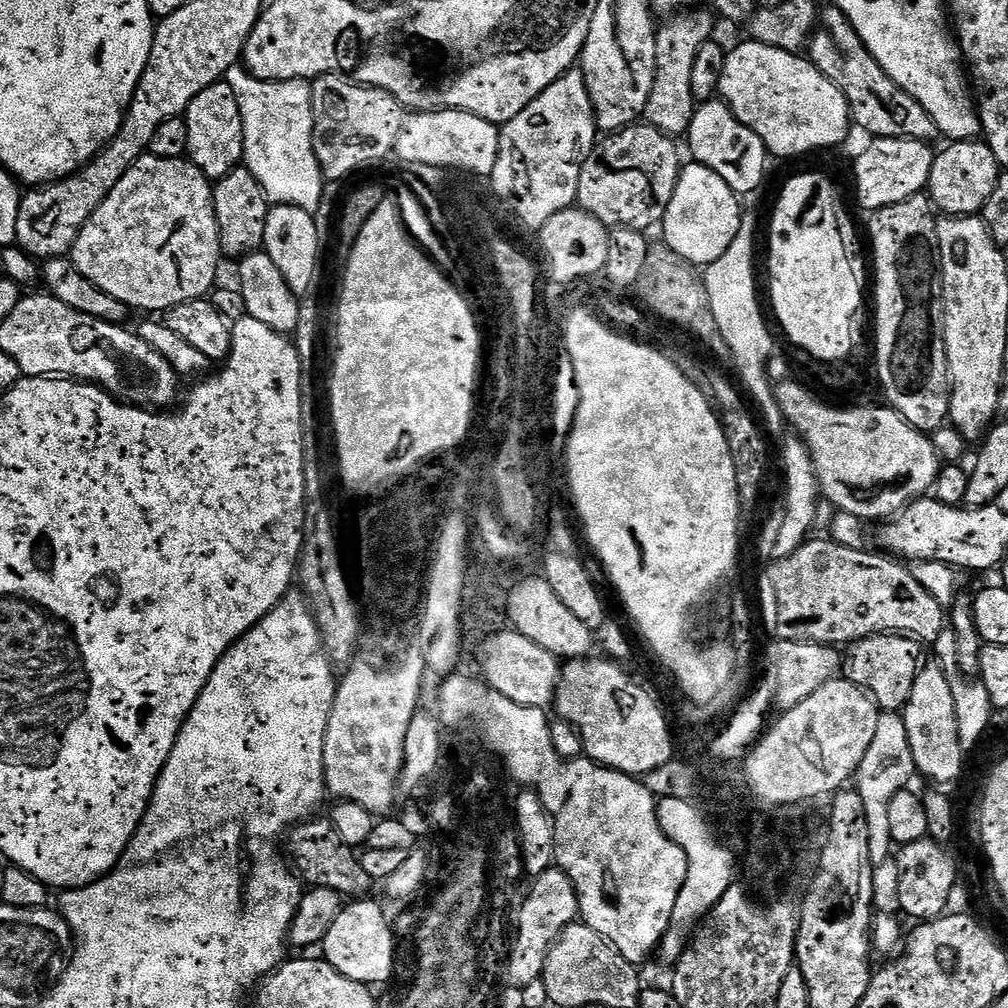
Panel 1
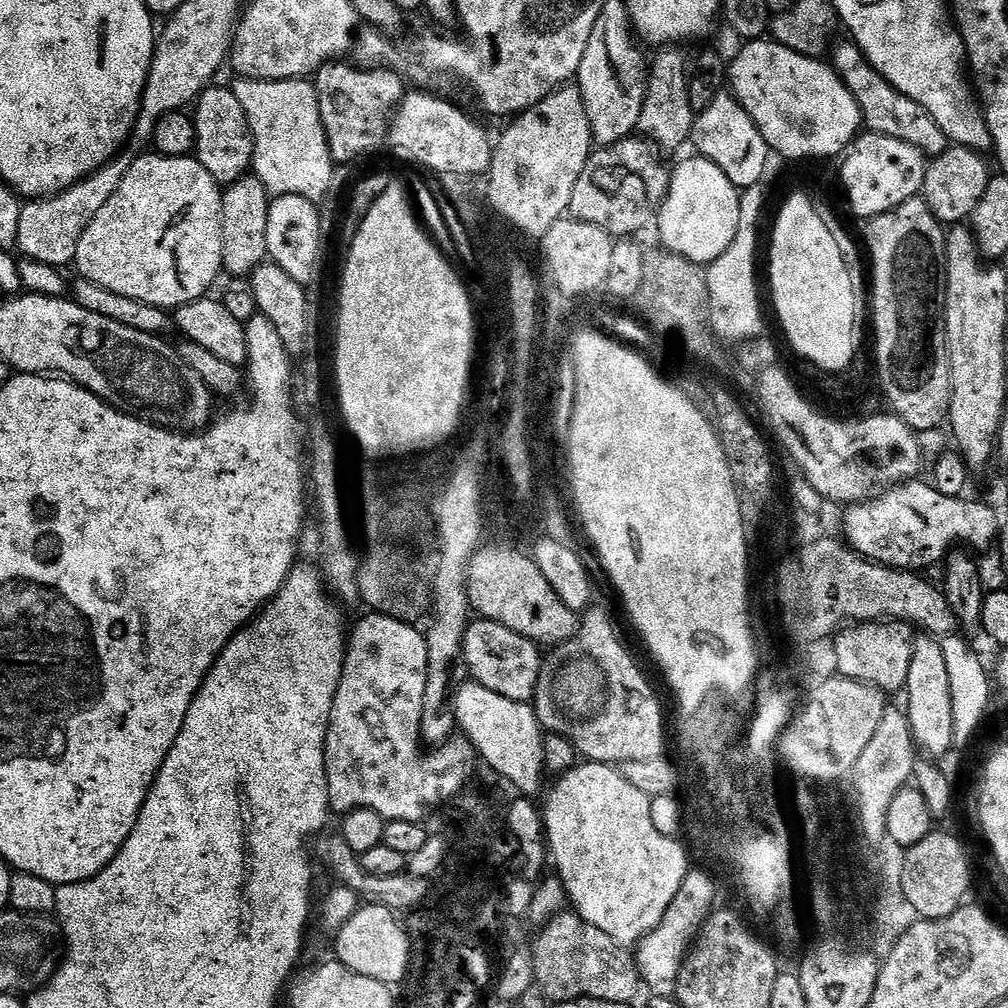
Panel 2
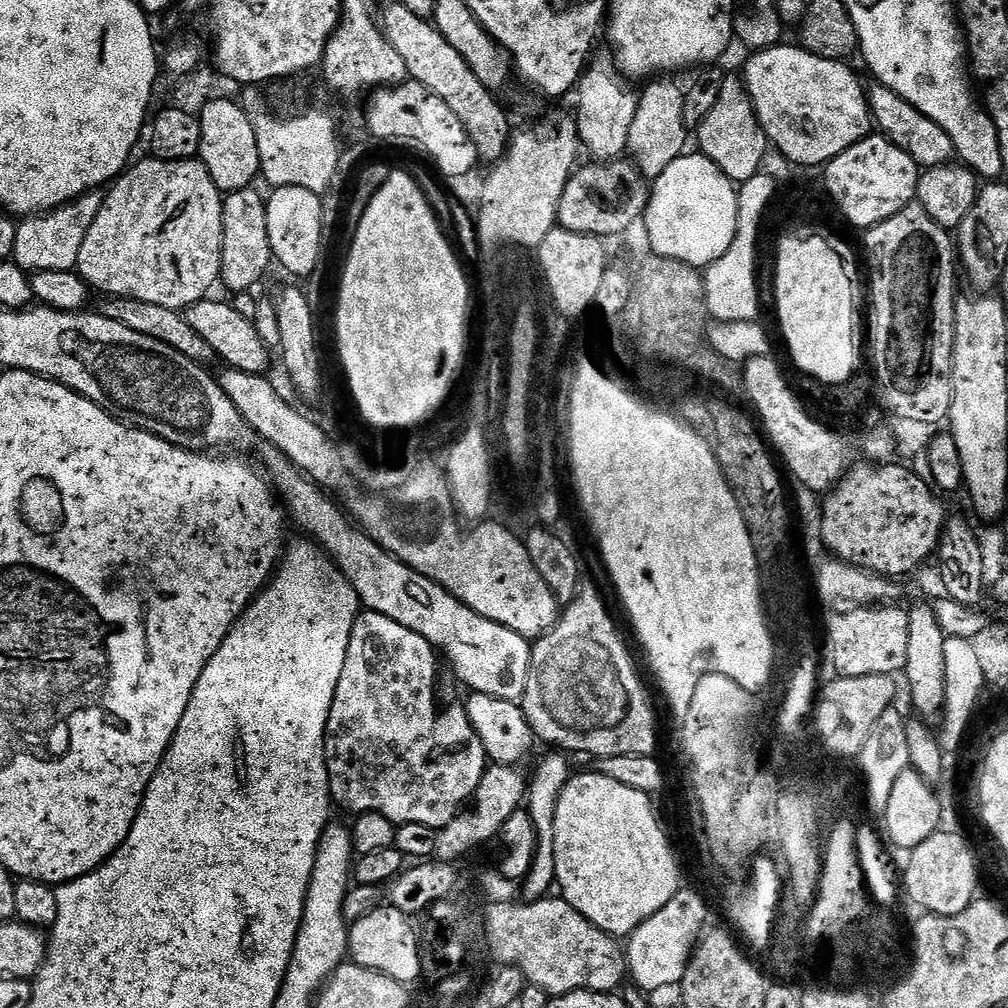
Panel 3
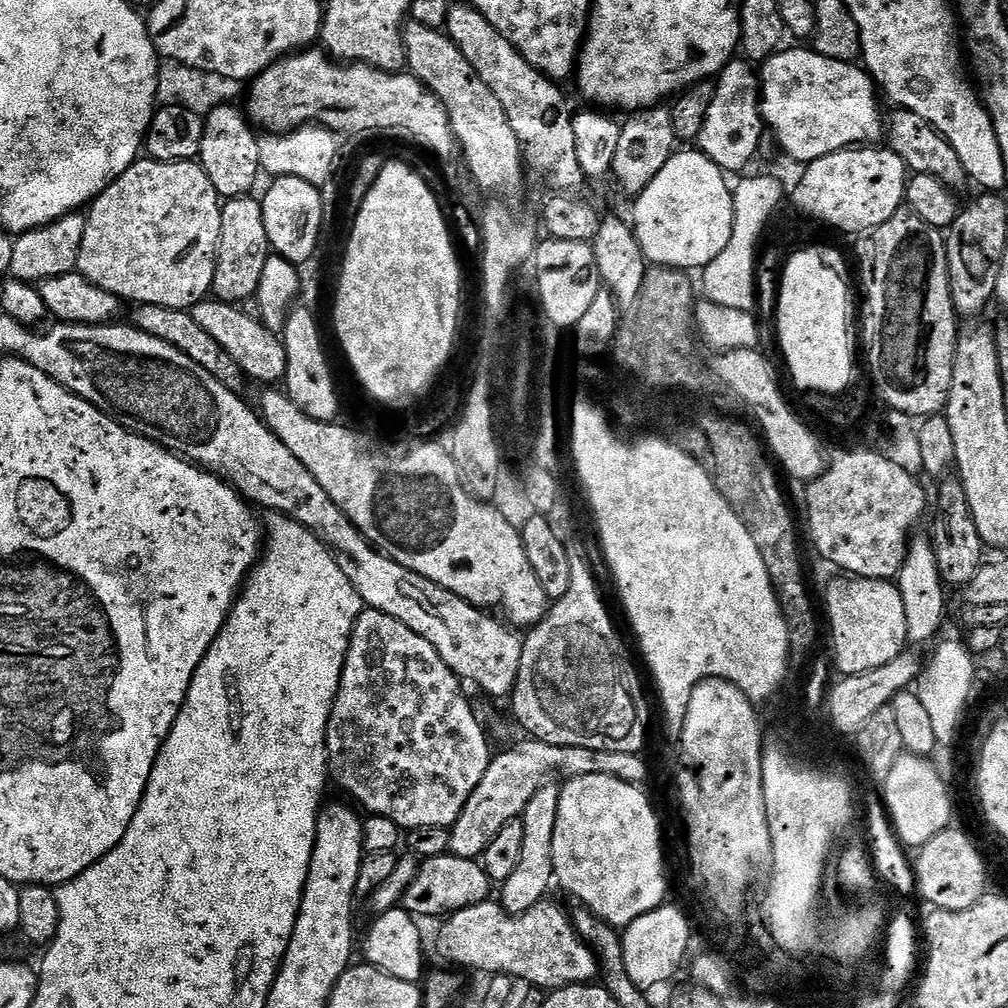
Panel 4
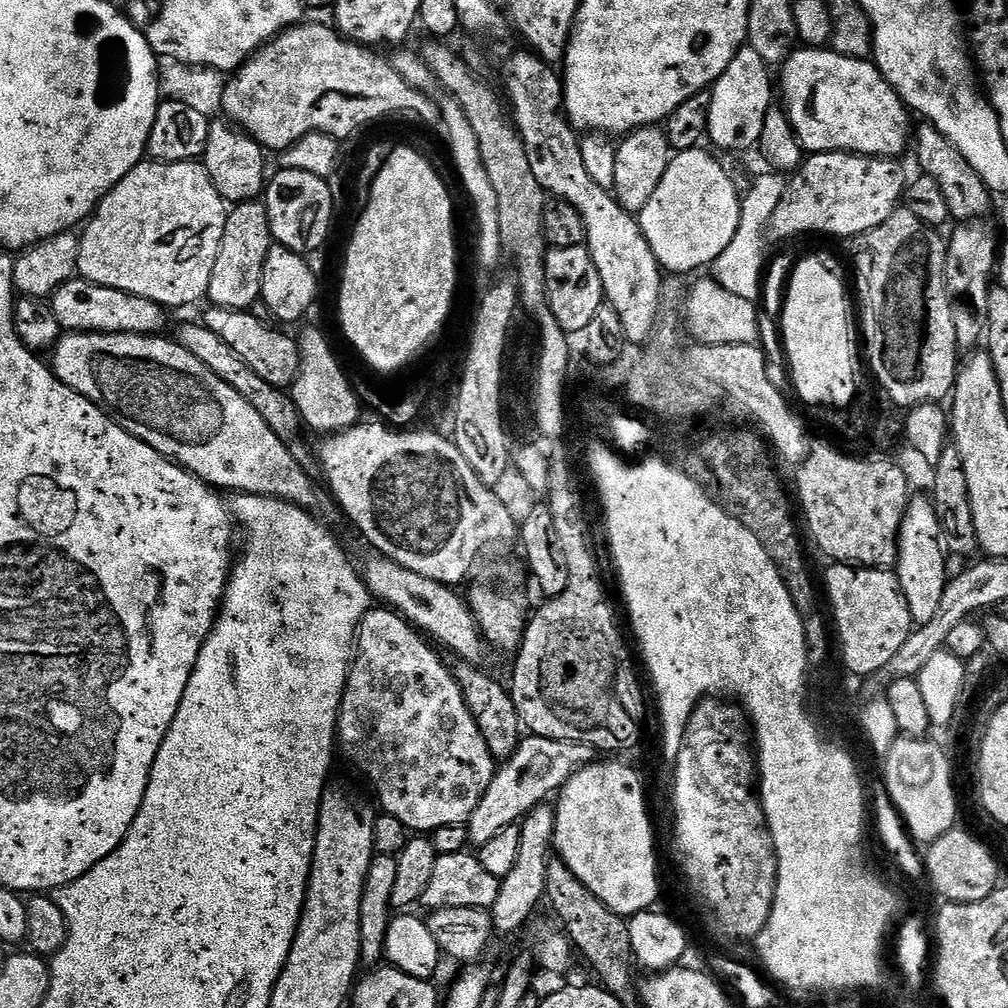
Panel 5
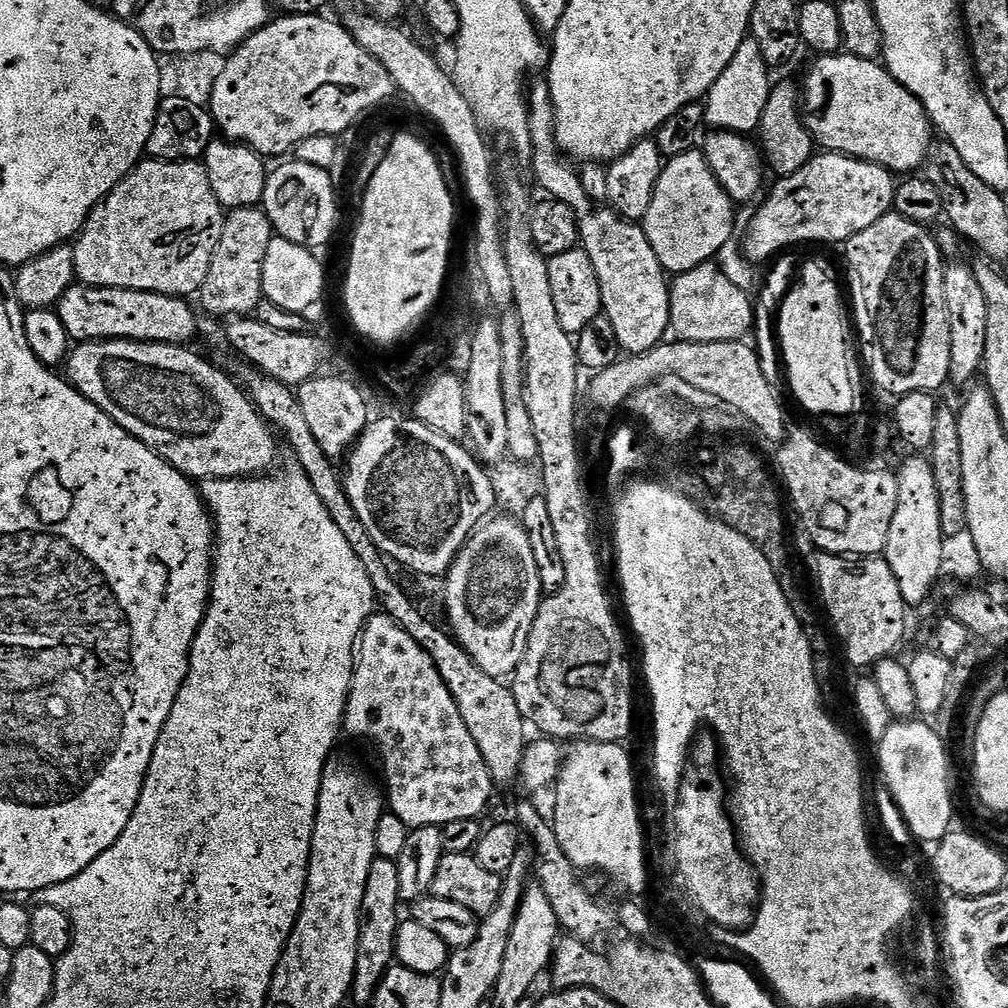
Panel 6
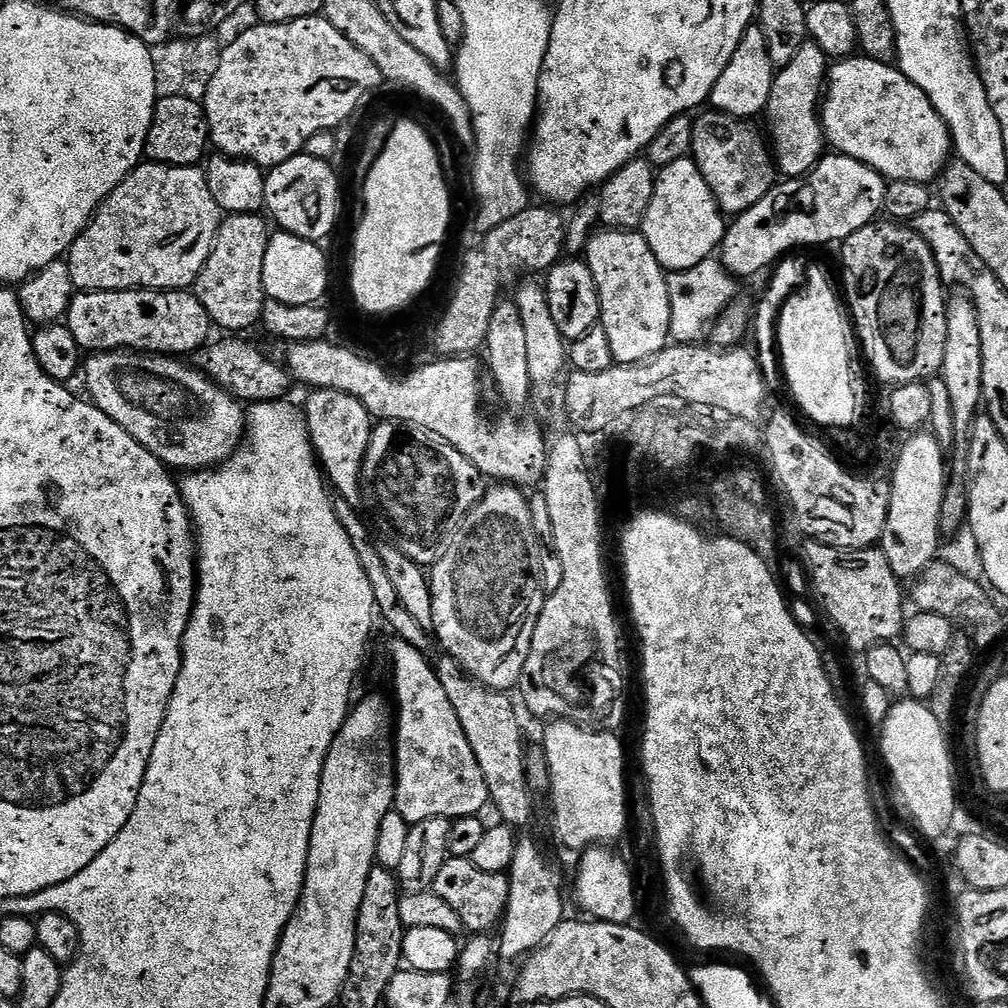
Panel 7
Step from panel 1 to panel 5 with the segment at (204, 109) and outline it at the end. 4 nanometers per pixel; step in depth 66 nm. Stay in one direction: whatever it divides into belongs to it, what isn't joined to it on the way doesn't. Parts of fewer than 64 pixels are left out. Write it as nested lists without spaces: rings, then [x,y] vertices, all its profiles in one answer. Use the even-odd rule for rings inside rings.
[[[216,118],[209,123],[202,163],[210,174],[210,182],[214,182],[214,190],[218,190],[220,197],[229,205],[250,204],[263,197],[266,191],[264,156],[265,149],[243,128],[237,128],[224,118]]]

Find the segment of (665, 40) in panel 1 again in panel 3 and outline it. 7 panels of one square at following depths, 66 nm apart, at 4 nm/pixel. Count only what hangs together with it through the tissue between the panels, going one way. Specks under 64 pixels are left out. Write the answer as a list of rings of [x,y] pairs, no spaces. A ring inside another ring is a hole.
[[[652,78],[643,85],[644,93],[639,93],[636,102],[636,113],[634,114],[634,122],[630,125],[630,138],[628,139],[627,155],[630,157],[631,163],[636,165],[636,169],[644,175],[645,180],[654,182],[662,174],[662,170],[666,170],[666,166],[670,166],[670,162],[674,162],[680,156],[685,155],[688,144],[688,136],[690,130],[686,126],[686,122],[682,118],[682,102],[684,101],[684,88],[676,85],[672,78]]]

